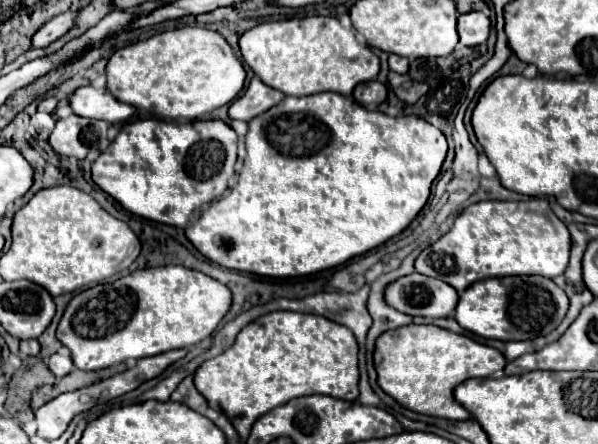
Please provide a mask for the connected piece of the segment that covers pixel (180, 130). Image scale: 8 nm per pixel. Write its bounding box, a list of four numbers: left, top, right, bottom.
[92,118,238,228]

